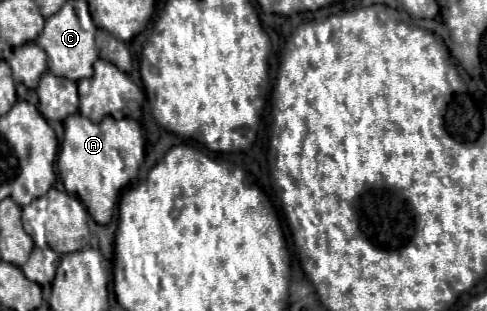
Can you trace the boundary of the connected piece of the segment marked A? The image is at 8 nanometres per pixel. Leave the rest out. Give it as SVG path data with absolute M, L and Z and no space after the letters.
M80 113L70 115L64 121L64 143L60 147L60 155L58 155L58 171L62 177L62 183L66 187L68 193L76 195L88 209L88 213L92 215L92 219L96 223L110 223L110 219L114 217L114 209L118 205L118 195L120 191L130 183L130 179L134 179L138 175L140 163L144 159L144 135L142 135L142 127L138 125L138 121L134 119L112 119L112 117L104 117L104 121L100 125L92 123L90 119L86 119Z

